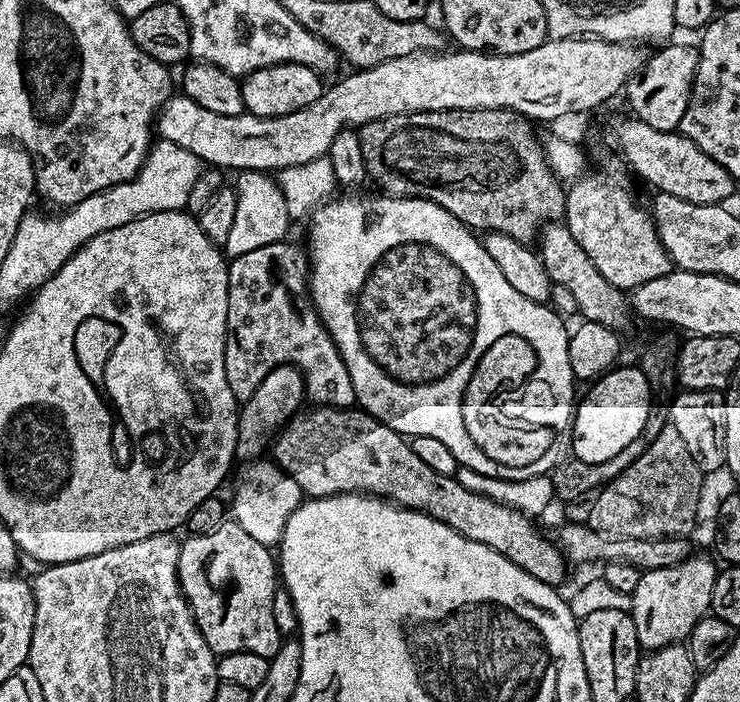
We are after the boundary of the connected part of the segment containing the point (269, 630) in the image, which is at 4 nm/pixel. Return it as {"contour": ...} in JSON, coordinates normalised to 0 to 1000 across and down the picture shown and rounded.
{"contour":[[[304,744],[284,761],[272,764],[259,761],[243,776],[241,795],[241,823],[243,840],[254,853],[265,882],[268,897],[284,920],[284,926],[297,934],[312,929],[336,929],[368,936],[376,932],[381,907],[376,886],[370,886],[370,846],[376,836],[376,798],[369,782],[361,775],[349,772],[327,755],[318,744]]]}

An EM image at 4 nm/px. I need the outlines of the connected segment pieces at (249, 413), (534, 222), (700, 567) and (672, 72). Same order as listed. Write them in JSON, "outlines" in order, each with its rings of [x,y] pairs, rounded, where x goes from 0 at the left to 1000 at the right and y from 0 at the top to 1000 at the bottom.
{"outlines":[[[[377,519],[364,524],[357,537],[346,543],[343,561],[328,571],[319,595],[320,657],[339,658],[353,654],[373,625],[373,617],[407,585],[414,575],[411,534],[397,519]]],[[[642,154],[641,157],[597,157],[596,160],[555,160],[554,162],[538,162],[523,165],[515,171],[507,171],[499,177],[486,178],[486,207],[489,208],[489,225],[495,231],[495,242],[500,256],[509,262],[509,269],[518,271],[527,279],[565,279],[576,285],[584,285],[592,293],[601,296],[614,311],[619,311],[639,328],[658,328],[689,333],[689,339],[719,345],[728,338],[732,326],[747,318],[761,315],[764,264],[746,245],[741,226],[735,218],[731,195],[724,195],[720,172],[701,160],[692,160],[686,154]]],[[[935,789],[919,803],[878,812],[866,819],[862,835],[851,845],[851,876],[866,925],[880,926],[928,913],[932,897],[938,897],[938,892],[943,892],[943,886],[958,876],[965,829],[970,819],[969,799],[962,798]]],[[[899,61],[886,75],[877,78],[870,93],[849,113],[846,138],[854,152],[853,164],[858,170],[873,174],[873,179],[884,179],[884,185],[912,188],[922,174],[922,162],[927,162],[927,151],[932,145],[935,118],[946,87],[945,73],[930,63]]]]}

